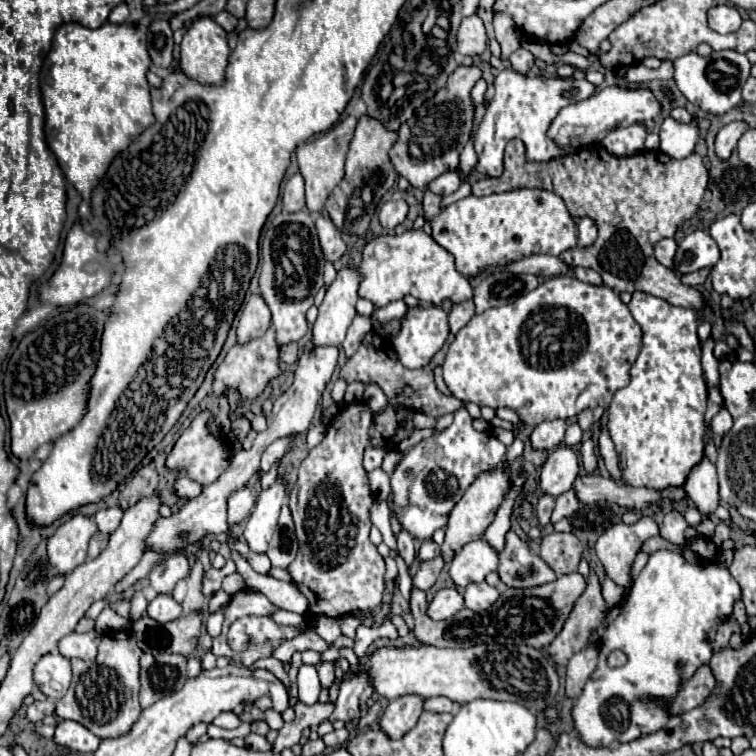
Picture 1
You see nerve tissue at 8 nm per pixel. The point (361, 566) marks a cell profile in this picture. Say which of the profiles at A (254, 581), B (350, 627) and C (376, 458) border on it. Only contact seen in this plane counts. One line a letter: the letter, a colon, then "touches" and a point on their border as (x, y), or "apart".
A: touches (303, 594)
B: touches (343, 615)
C: touches (363, 459)

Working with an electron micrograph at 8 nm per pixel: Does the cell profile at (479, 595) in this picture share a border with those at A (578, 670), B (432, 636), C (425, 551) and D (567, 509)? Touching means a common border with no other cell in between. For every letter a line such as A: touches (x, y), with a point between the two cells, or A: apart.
A: apart
B: touches (485, 609)
C: apart
D: apart

